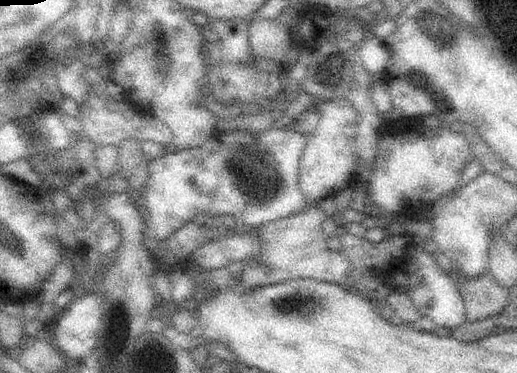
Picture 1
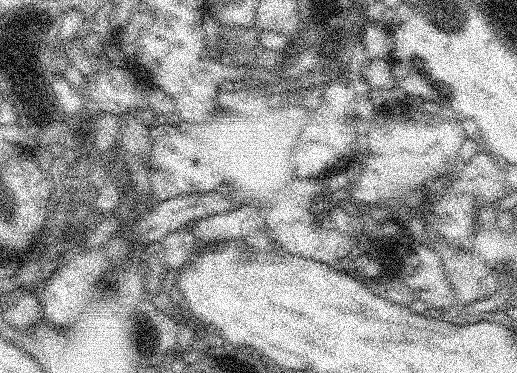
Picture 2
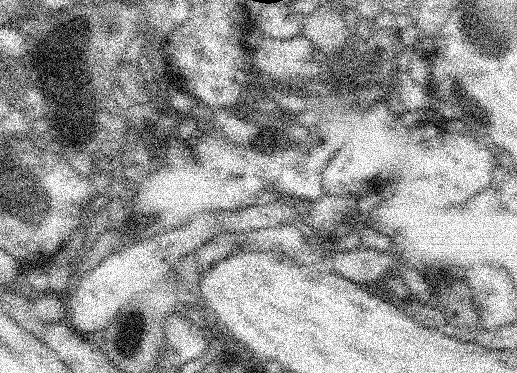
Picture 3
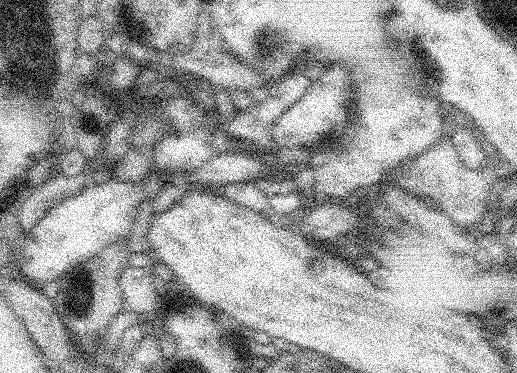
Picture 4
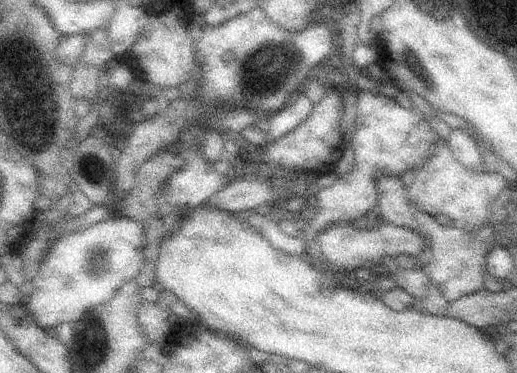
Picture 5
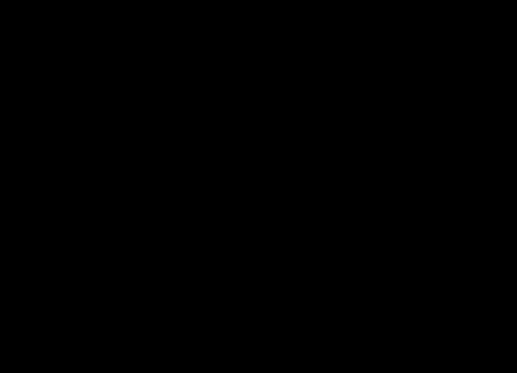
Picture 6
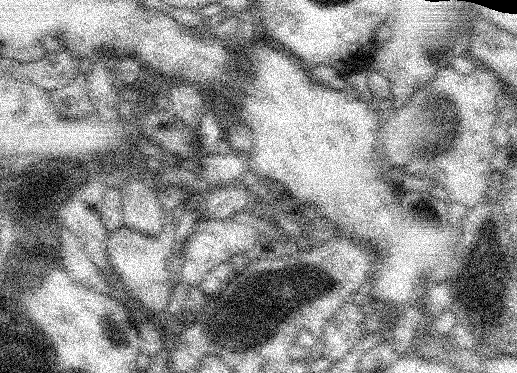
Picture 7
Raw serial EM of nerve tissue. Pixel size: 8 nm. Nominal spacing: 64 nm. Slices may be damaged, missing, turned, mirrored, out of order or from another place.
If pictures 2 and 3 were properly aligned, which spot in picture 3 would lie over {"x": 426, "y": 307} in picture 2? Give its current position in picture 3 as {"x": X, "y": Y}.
{"x": 457, "y": 331}

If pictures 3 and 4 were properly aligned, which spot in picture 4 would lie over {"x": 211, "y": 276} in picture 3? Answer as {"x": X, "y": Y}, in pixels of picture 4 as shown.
{"x": 166, "y": 229}

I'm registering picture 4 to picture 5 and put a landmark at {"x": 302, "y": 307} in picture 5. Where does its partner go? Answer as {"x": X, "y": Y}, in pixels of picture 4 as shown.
{"x": 287, "y": 281}

